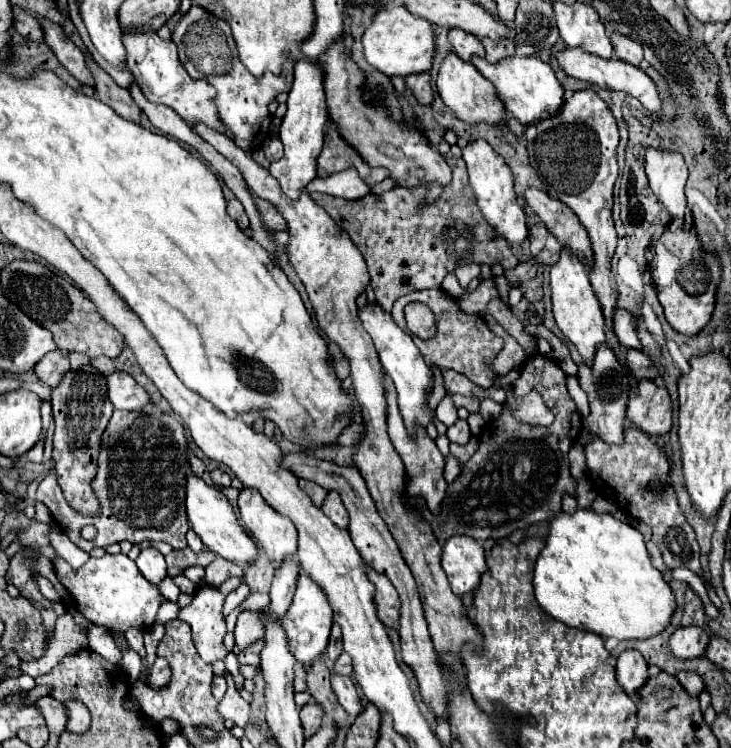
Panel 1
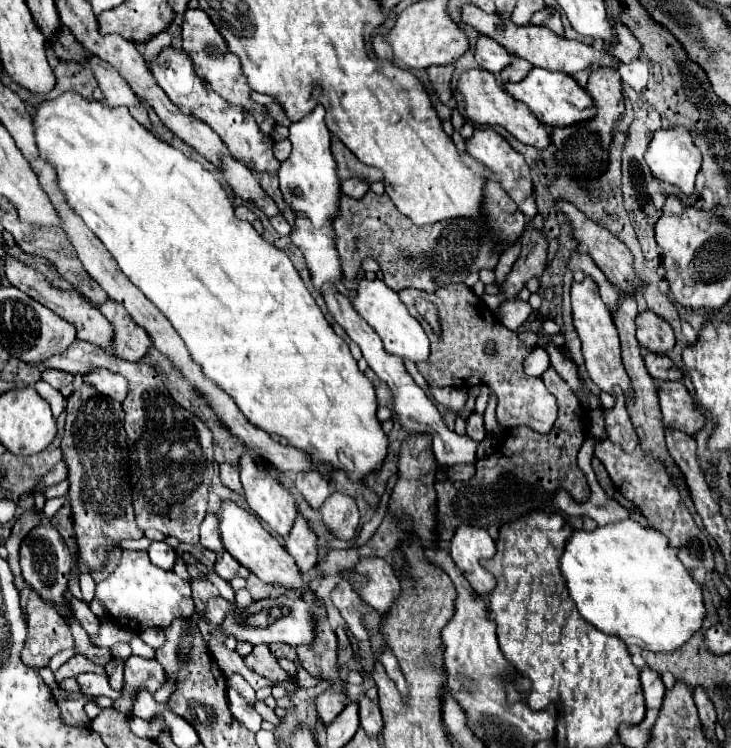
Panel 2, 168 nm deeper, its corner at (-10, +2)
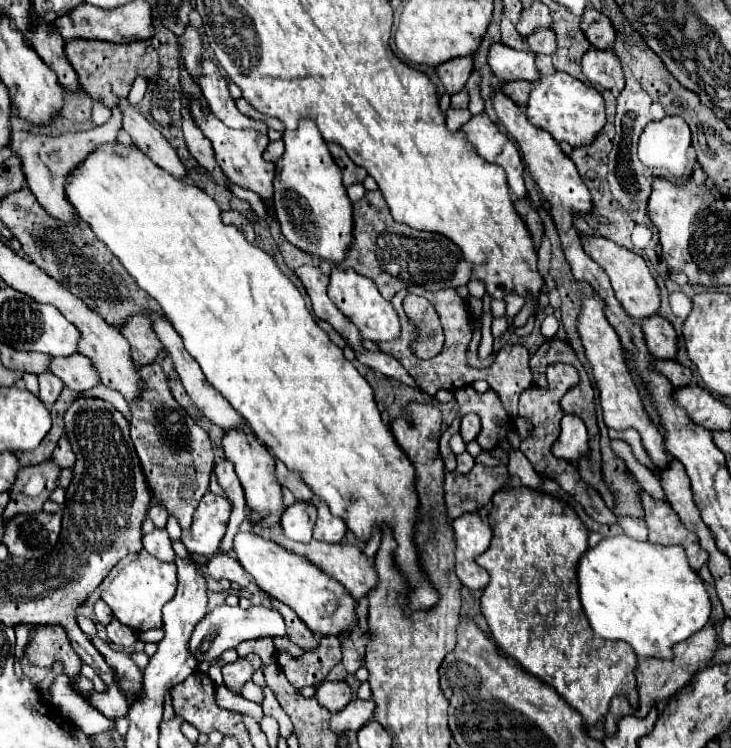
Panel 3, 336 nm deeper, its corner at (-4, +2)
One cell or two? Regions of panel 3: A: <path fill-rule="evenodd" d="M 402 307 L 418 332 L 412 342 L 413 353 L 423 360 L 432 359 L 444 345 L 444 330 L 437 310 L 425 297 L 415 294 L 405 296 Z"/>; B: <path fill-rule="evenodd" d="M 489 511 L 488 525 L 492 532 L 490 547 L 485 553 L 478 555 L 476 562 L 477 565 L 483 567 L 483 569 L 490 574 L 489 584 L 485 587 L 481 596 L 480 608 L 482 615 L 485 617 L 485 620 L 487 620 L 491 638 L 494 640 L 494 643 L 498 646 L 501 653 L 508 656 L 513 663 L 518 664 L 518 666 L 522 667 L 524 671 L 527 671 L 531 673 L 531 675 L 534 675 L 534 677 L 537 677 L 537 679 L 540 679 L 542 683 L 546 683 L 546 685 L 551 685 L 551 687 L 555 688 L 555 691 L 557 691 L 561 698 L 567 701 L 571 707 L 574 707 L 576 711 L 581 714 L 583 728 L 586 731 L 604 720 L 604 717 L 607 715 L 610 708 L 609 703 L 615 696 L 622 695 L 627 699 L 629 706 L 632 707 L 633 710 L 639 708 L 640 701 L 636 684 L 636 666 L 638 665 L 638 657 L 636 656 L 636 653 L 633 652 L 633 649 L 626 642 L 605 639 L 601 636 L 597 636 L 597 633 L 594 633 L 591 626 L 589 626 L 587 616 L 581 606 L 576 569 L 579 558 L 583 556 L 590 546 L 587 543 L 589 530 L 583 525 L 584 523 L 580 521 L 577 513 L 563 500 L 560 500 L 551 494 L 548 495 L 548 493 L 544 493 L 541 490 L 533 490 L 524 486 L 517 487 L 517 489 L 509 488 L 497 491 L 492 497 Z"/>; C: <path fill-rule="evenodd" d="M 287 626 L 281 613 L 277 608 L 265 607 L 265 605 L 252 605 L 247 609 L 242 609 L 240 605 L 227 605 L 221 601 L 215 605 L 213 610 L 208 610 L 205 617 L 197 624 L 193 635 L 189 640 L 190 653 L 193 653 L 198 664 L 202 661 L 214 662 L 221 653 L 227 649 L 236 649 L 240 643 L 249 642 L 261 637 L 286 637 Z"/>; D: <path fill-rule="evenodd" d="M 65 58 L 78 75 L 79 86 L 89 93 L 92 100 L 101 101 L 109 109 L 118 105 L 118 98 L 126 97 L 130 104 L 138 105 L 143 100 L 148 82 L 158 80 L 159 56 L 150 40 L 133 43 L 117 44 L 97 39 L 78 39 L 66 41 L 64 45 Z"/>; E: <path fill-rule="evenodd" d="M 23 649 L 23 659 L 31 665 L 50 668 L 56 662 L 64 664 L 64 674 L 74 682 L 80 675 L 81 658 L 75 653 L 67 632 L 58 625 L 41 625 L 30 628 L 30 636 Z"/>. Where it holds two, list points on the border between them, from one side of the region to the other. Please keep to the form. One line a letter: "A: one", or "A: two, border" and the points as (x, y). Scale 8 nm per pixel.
A: one
B: one
C: one
D: two, border (147, 82), (139, 75), (131, 84), (127, 97)
E: one

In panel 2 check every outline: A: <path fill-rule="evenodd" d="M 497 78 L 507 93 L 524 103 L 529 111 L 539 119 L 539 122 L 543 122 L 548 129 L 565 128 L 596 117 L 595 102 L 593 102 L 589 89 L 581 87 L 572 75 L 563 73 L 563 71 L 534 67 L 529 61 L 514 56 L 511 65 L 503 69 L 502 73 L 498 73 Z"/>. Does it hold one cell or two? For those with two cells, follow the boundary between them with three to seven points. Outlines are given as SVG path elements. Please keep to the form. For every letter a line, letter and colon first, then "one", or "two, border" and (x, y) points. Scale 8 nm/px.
A: two, border (532, 66), (527, 74), (518, 82), (507, 81), (502, 84)

